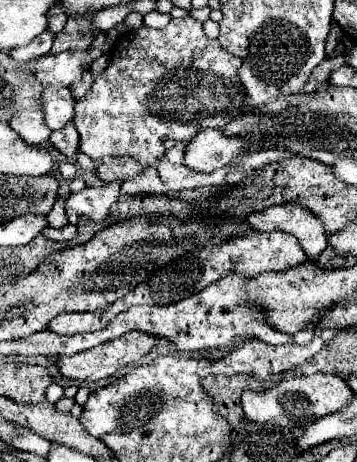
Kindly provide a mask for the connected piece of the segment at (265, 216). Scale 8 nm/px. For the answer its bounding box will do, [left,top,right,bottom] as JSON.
[248,203,328,261]

